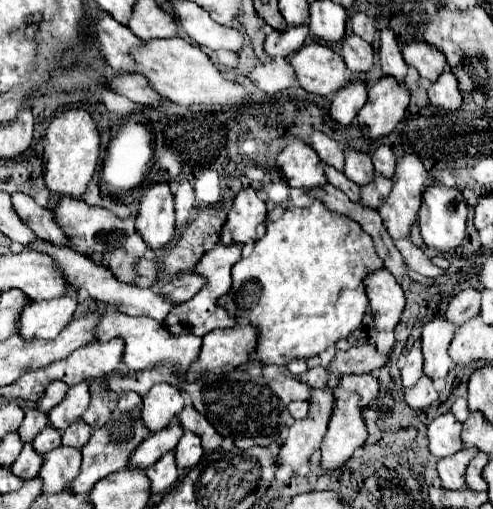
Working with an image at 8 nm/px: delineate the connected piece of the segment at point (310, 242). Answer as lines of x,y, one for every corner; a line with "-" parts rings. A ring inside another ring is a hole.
314,199
308,207
288,207
280,219
268,223
266,235
256,241
250,257
240,259
232,267
232,291
220,298
218,305
236,319
258,327
256,359
266,365
286,365
296,357
314,357
338,339
348,337
352,331
362,327
368,307
364,279
380,269
384,269
384,261
378,257
372,237
354,219
334,213
322,201
-
250,283
256,285
254,293
248,293

